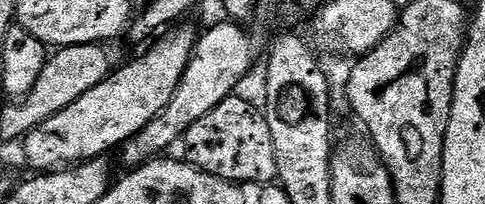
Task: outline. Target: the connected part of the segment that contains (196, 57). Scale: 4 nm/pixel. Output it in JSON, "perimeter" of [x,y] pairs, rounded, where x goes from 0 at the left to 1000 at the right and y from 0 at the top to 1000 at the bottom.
{"perimeter":[[[460,98],[447,127],[414,162],[404,196],[404,230],[388,299],[384,353],[351,490],[315,598],[305,598],[274,676],[266,676],[245,740],[256,789],[256,833],[270,843],[282,814],[297,814],[315,775],[332,770],[344,716],[355,716],[377,681],[379,652],[425,549],[441,549],[458,490],[480,475],[489,456],[487,417],[509,373],[528,304],[528,245],[520,230],[520,186],[501,123],[476,98]]]}

